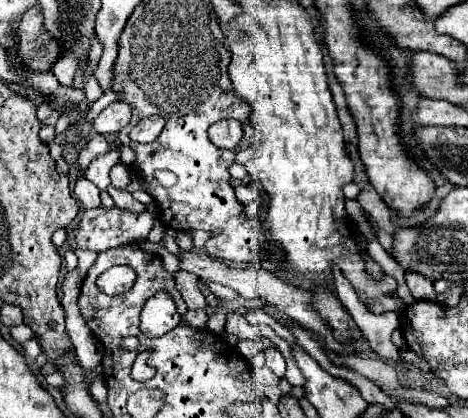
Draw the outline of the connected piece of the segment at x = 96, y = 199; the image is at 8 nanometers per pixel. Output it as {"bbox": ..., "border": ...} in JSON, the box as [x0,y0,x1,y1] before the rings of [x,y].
{"bbox":[74,175,100,209],"border":[[[82,175],[76,179],[74,195],[76,195],[76,199],[80,201],[80,205],[84,209],[94,209],[94,207],[100,205],[100,189]]]}

